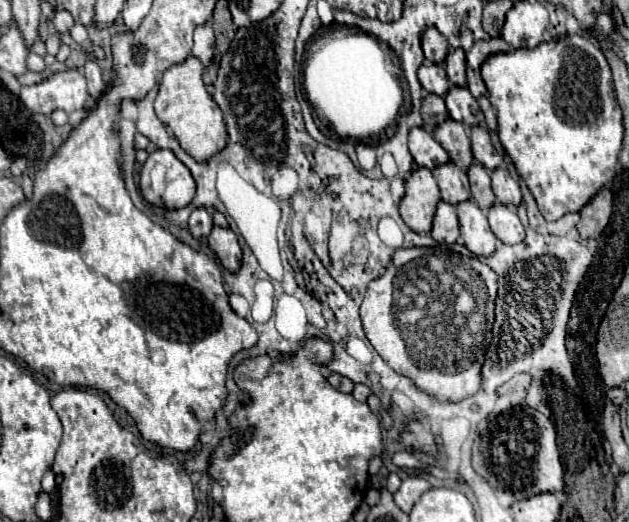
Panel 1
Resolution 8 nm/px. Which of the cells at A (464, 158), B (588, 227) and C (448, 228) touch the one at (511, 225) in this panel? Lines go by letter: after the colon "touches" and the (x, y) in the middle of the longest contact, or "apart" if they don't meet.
A: apart
B: apart
C: apart

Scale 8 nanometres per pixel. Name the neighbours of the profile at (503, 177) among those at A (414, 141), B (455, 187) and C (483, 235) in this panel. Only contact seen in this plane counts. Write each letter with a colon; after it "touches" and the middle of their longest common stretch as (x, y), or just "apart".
A: apart
B: apart
C: apart

